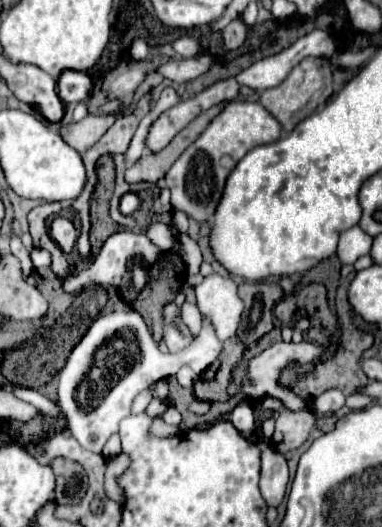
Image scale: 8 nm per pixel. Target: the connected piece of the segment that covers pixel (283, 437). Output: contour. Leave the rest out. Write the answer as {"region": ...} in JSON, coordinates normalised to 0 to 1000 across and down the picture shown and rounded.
{"region":[[[696,751],[686,759],[691,774],[712,774],[728,786],[723,793],[723,820],[712,827],[712,843],[728,858],[749,861],[775,854],[780,846],[791,846],[812,824],[812,816],[822,812],[827,789],[817,782],[759,782],[749,778],[749,770],[733,759],[717,759],[707,751]]]}

